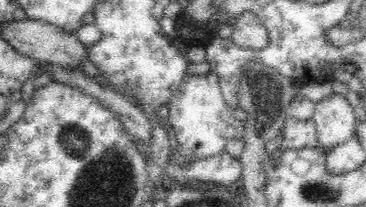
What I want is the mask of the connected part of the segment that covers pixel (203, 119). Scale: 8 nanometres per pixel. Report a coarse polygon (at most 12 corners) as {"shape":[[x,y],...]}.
{"shape":[[219,76],[186,77],[167,105],[188,161],[243,137]]}

